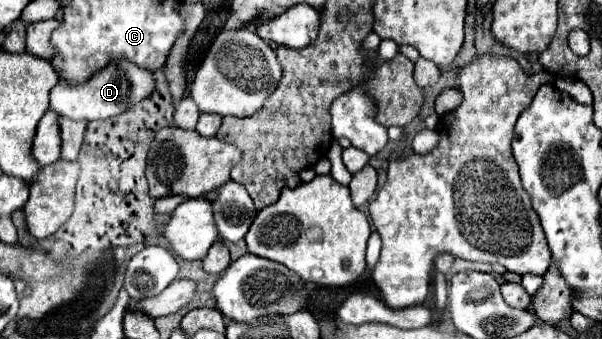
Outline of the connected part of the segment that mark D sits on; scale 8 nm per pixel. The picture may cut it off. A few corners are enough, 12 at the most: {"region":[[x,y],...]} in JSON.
{"region":[[118,60],[86,84],[58,82],[50,106],[104,120],[148,98],[154,76]]}

